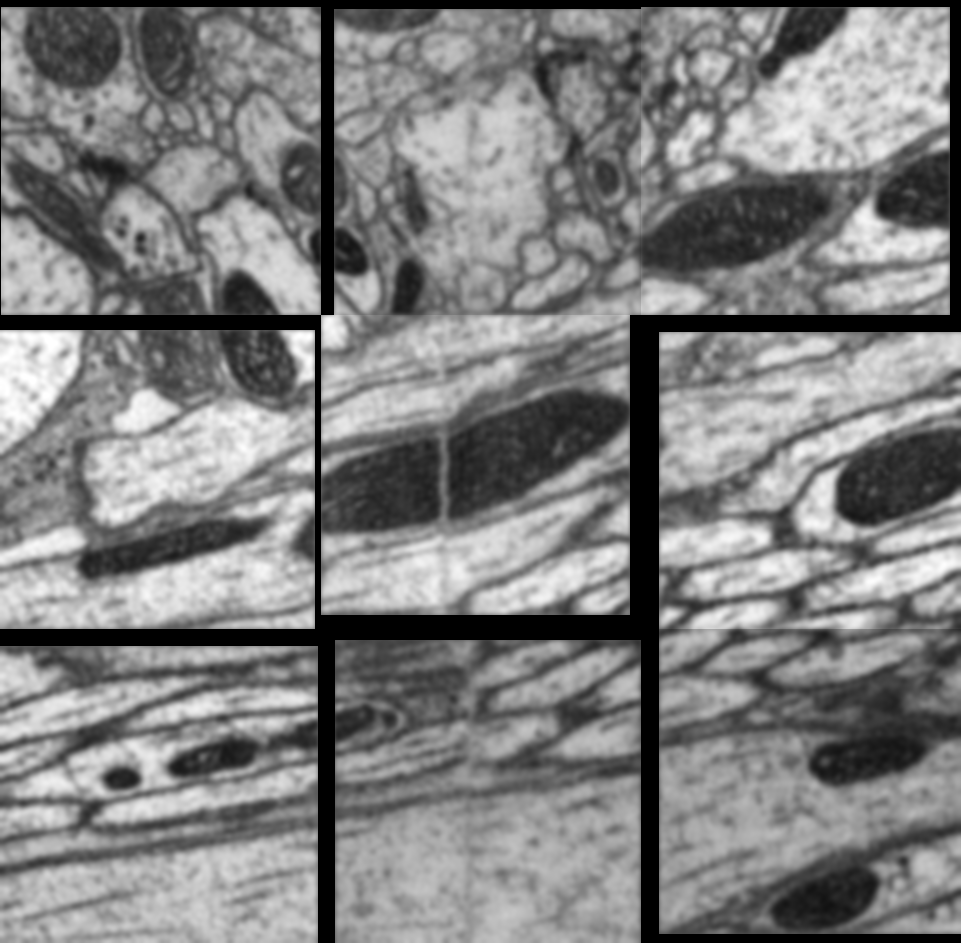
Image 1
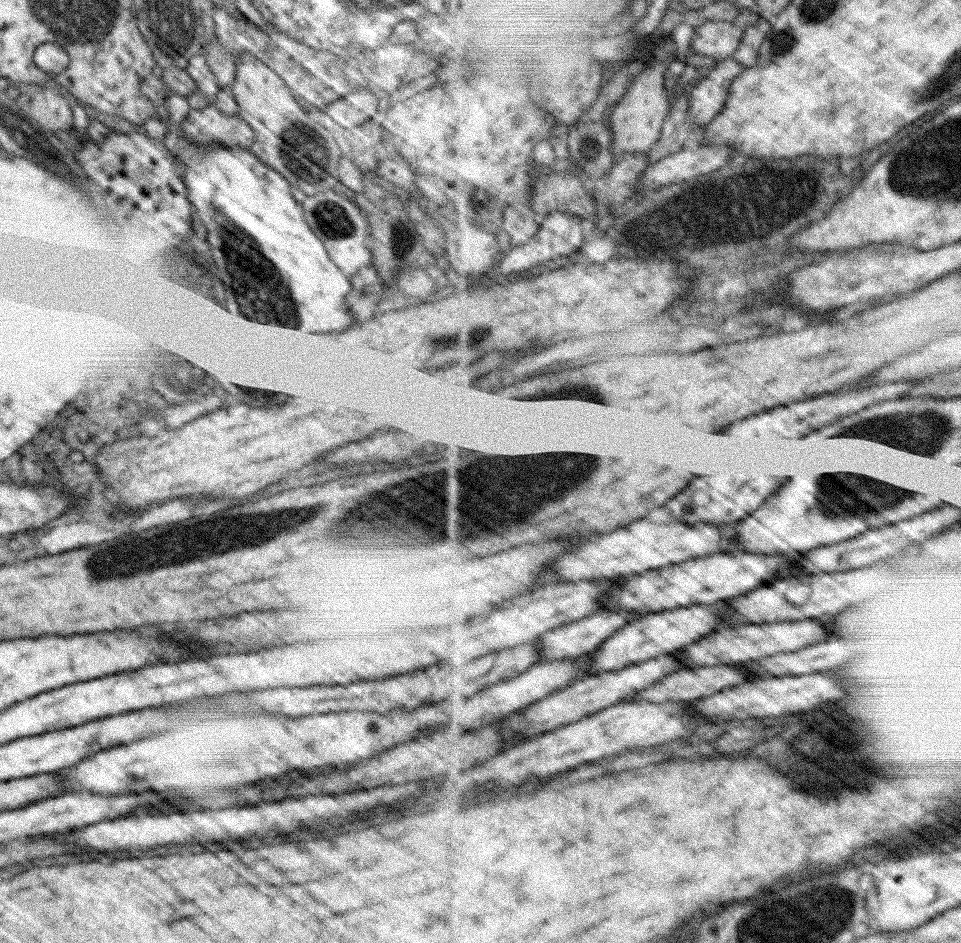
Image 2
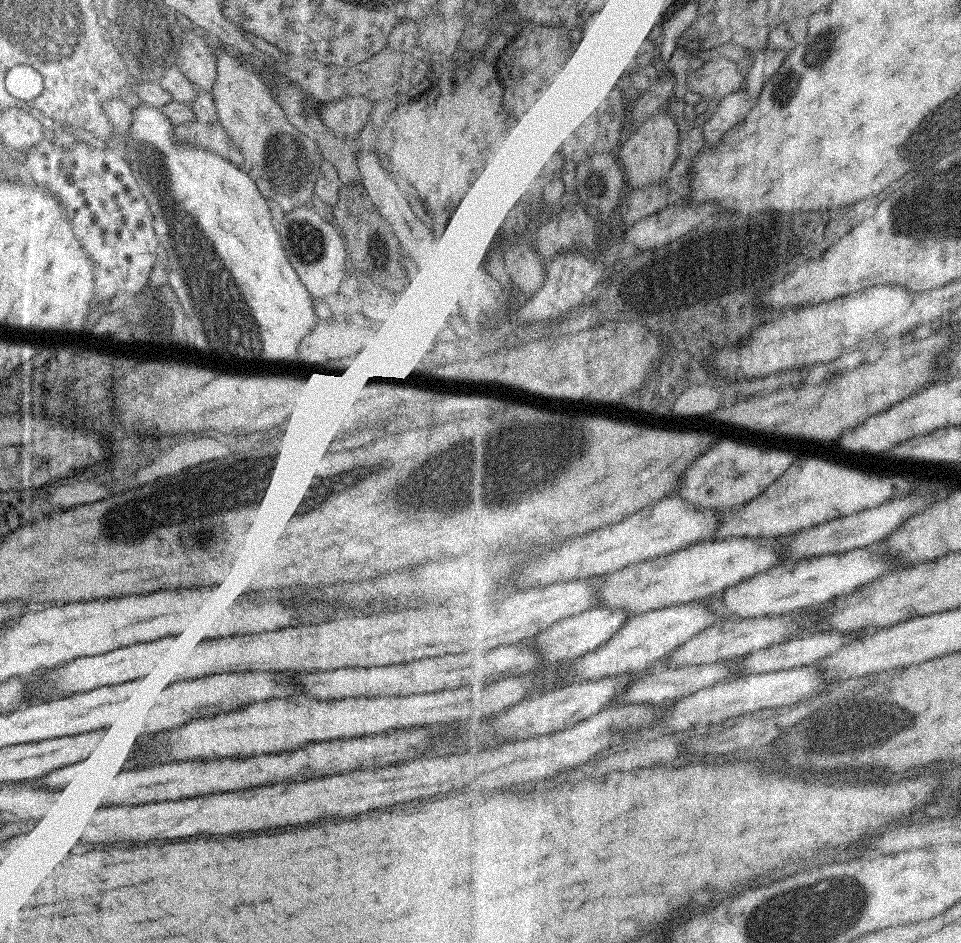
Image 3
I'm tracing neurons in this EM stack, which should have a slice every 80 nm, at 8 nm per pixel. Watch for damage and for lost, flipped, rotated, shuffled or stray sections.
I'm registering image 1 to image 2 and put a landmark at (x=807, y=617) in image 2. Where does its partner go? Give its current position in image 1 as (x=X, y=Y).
(x=830, y=614)

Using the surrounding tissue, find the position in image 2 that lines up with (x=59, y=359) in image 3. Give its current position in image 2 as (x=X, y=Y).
(x=70, y=427)

